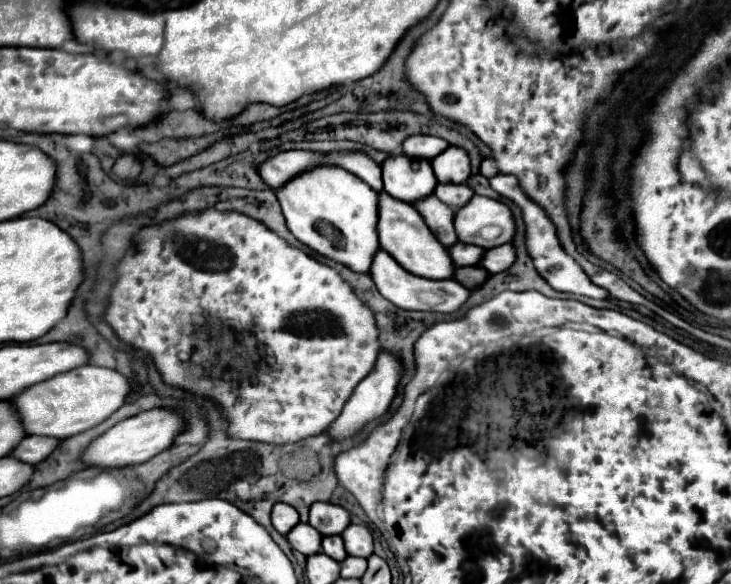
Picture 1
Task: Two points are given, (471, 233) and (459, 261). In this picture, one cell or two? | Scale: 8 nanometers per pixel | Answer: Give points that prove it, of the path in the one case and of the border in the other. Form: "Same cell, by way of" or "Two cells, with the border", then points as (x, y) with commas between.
Two cells, with the border (459, 242), (467, 243), (470, 245), (477, 245), (478, 247), (487, 250)

